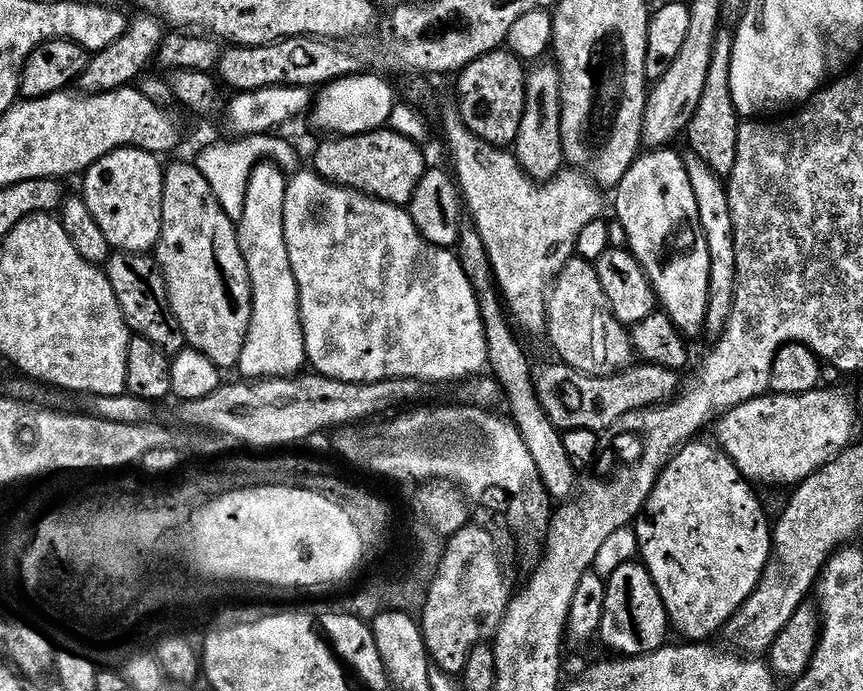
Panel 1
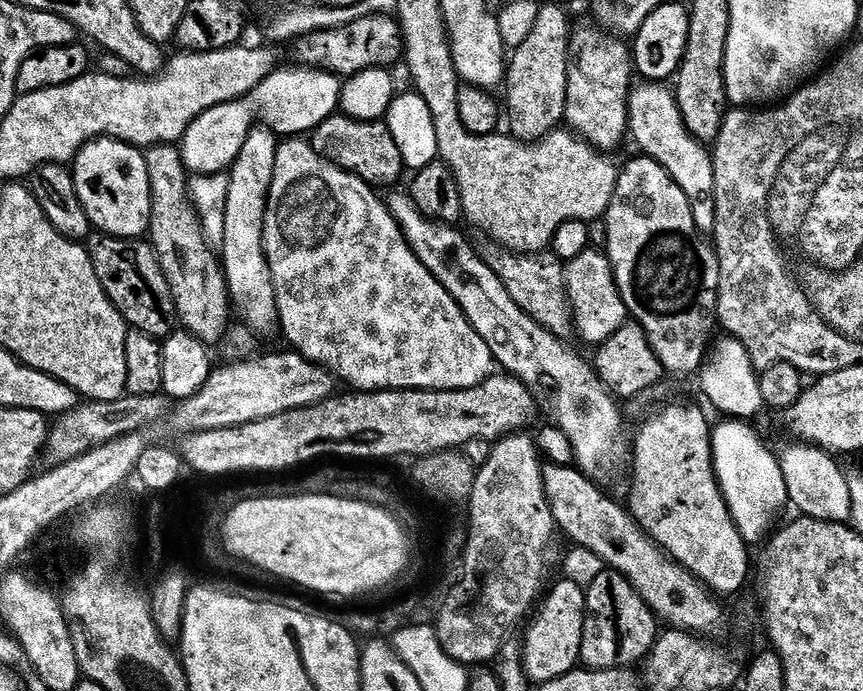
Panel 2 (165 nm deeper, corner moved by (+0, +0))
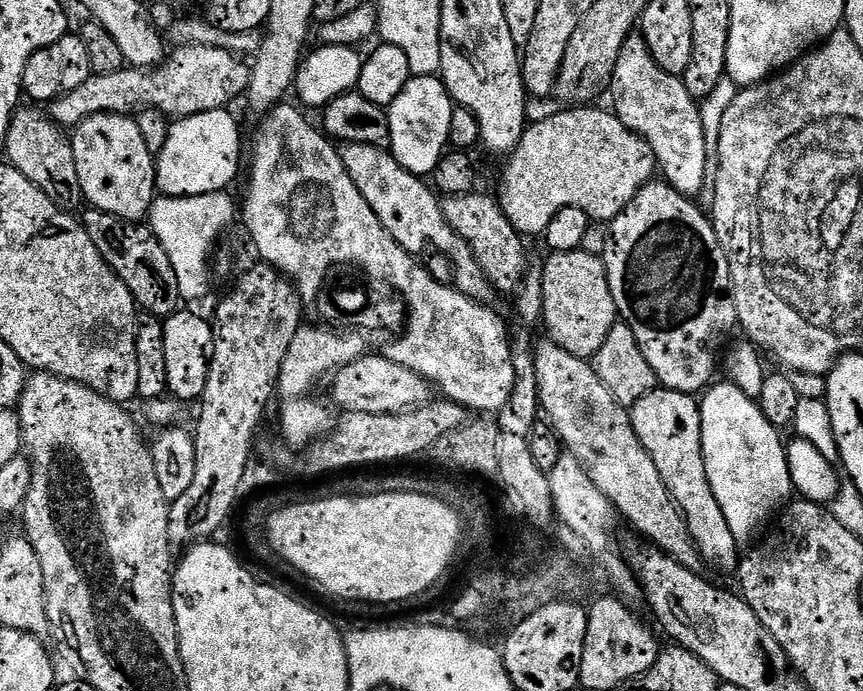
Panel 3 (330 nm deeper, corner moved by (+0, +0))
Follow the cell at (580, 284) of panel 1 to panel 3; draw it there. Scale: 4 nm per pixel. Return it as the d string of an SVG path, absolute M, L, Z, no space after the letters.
M473 190L468 196L447 197L442 207L446 222L468 243L478 266L482 266L493 289L497 293L515 293L525 279L526 269L529 267L528 256L524 253L525 241L521 233L517 232L509 220L504 219L504 211L500 209L499 203L493 197L491 200L490 197L483 196L480 190Z

